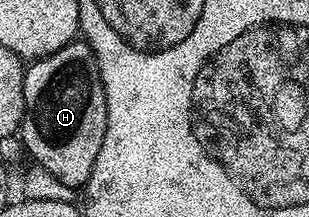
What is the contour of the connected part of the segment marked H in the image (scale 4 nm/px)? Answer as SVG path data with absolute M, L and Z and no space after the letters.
M77 38L62 50L58 50L49 56L43 56L41 60L29 63L24 73L24 110L24 122L20 126L18 136L24 145L25 153L29 157L32 155L34 158L32 160L48 170L58 182L65 183L66 186L75 190L83 189L90 178L90 170L94 170L94 158L98 158L98 150L102 150L102 138L106 138L106 94L100 81L100 71L96 65L91 46L83 39Z

